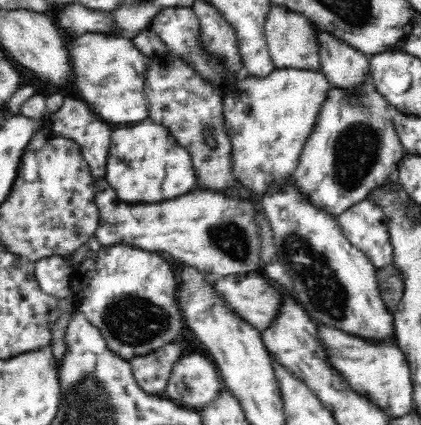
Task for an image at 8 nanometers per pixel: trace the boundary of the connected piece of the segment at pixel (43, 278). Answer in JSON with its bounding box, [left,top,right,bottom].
[35,256,72,301]

